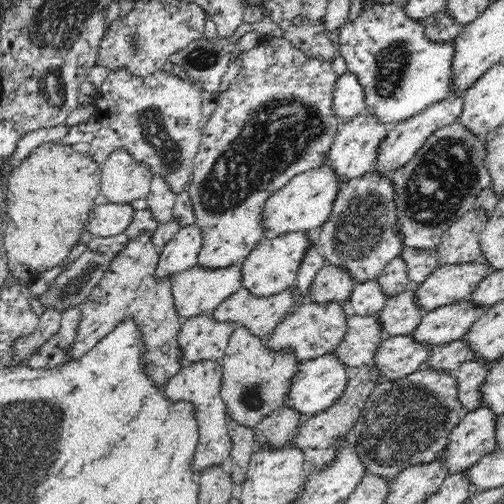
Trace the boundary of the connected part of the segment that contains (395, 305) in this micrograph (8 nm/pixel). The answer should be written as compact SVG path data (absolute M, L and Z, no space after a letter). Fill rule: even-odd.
M410 284L402 292L386 300L384 308L378 312L384 331L391 336L404 336L421 326L424 310L416 297L417 285Z

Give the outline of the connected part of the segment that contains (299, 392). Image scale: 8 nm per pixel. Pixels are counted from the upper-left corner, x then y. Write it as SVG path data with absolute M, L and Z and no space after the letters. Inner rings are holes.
M334 351L312 360L301 361L296 376L292 378L288 404L304 416L324 412L344 395L348 380L348 366Z

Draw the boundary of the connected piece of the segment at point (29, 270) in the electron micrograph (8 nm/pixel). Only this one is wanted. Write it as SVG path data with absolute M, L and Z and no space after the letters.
M50 142L50 144L42 144L38 148L35 148L26 160L23 160L16 168L7 172L5 190L6 216L8 216L8 220L6 220L6 229L3 231L2 243L4 244L7 267L13 275L14 281L29 285L38 277L39 273L62 264L62 262L68 258L74 246L80 242L80 234L88 222L90 212L94 206L94 200L96 200L98 193L101 192L101 167L100 164L96 163L88 154L75 152L71 146L66 146L60 142Z

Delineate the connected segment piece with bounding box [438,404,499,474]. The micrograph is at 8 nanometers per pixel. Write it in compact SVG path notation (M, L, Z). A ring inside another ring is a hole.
M486 404L466 412L458 426L452 430L446 448L438 454L438 457L444 457L448 472L466 472L480 458L496 450L498 418L498 413Z

